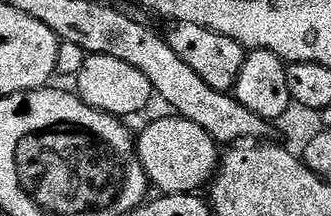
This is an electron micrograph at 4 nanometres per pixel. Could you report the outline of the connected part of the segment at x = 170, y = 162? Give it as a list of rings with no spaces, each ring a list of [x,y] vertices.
[[[170,118],[149,124],[137,135],[139,164],[147,175],[148,184],[154,190],[156,187],[158,194],[163,197],[189,195],[198,192],[198,187],[206,188],[214,180],[221,162],[220,148],[209,137],[209,133],[201,129],[201,125],[193,125],[193,121],[188,119]]]

